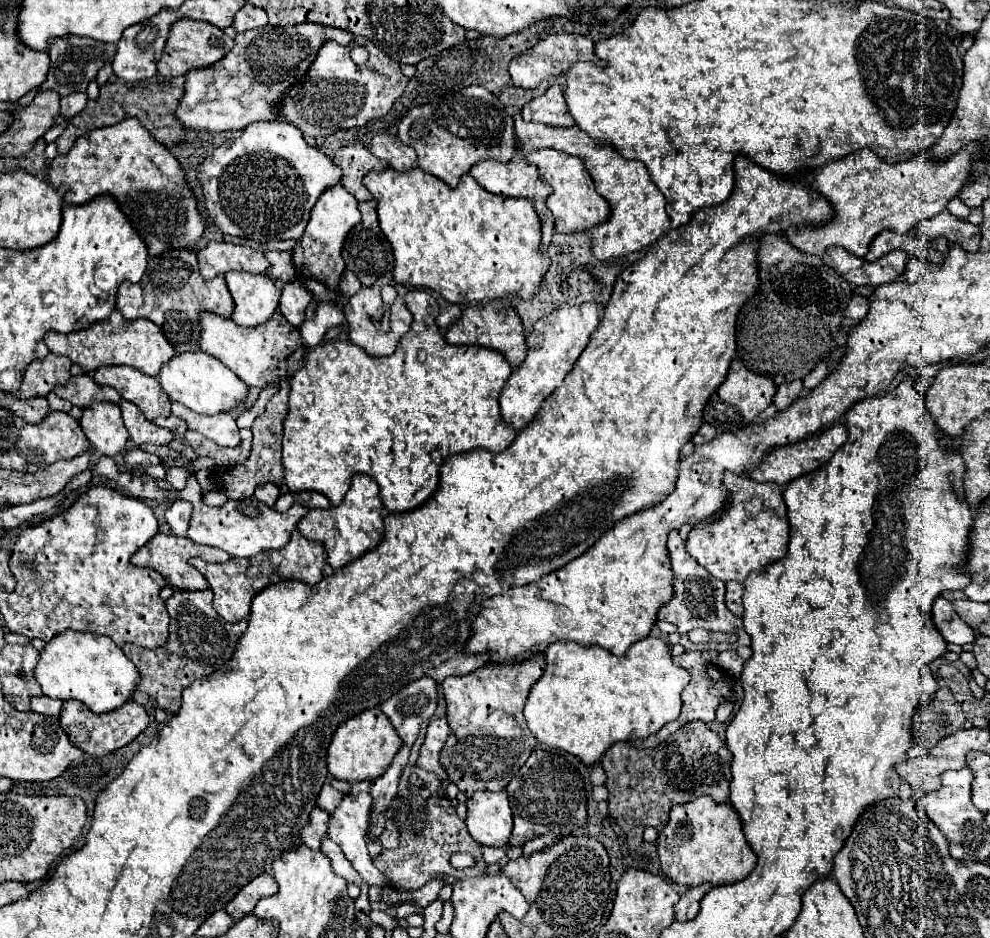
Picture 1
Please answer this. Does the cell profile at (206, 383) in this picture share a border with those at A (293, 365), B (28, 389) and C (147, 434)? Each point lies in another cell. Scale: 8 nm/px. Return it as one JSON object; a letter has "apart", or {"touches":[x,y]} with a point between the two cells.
{"A":{"touches":[226,367]},"B":"apart","C":"apart"}

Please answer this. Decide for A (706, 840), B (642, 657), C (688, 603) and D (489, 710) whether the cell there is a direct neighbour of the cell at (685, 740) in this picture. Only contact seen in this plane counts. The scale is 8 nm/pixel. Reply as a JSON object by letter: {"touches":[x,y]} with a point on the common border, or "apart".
{"A":{"touches":[687,803]},"B":{"touches":[612,745]},"C":"apart","D":"apart"}

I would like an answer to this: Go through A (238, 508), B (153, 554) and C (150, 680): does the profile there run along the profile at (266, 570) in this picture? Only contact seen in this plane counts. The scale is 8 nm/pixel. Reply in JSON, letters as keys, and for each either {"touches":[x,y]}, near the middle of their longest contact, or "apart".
{"A":{"touches":[268,550]},"B":{"touches":[204,561]},"C":{"touches":[218,613]}}

